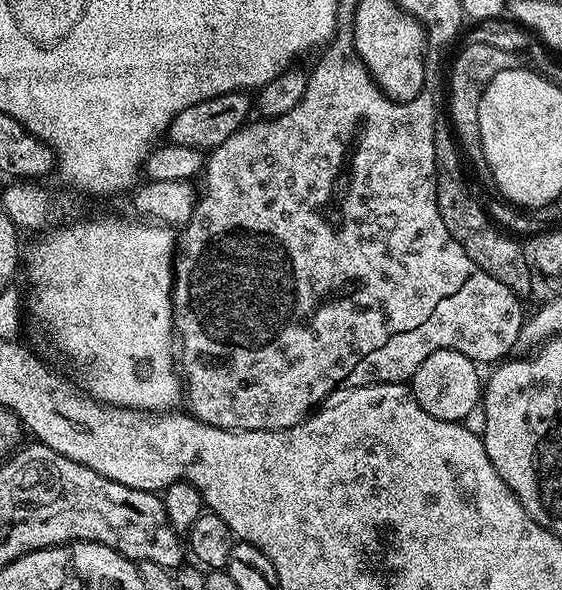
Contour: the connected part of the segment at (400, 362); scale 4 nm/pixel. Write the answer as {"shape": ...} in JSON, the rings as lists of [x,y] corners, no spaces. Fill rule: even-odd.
{"shape":[[[347,20],[340,21],[336,25],[334,36],[330,42],[322,49],[323,57],[315,64],[315,69],[310,69],[307,77],[307,89],[301,98],[301,102],[297,102],[297,106],[293,106],[293,110],[289,110],[289,114],[281,114],[275,120],[256,119],[254,122],[248,122],[242,128],[238,128],[229,138],[225,138],[225,142],[221,142],[221,146],[210,149],[209,155],[205,160],[205,167],[201,173],[201,181],[203,180],[203,188],[198,193],[195,201],[195,209],[190,218],[187,219],[185,227],[182,229],[181,235],[177,240],[177,255],[175,258],[175,286],[171,290],[171,309],[175,315],[175,334],[177,337],[177,364],[181,369],[181,379],[185,389],[185,404],[188,404],[190,415],[195,419],[205,422],[214,428],[234,428],[236,432],[248,432],[249,430],[281,430],[282,428],[292,428],[306,420],[312,415],[328,399],[327,395],[336,393],[338,389],[335,382],[340,380],[344,386],[349,382],[349,372],[351,366],[359,360],[365,358],[365,383],[367,384],[398,384],[400,382],[410,381],[411,376],[417,370],[417,366],[421,366],[421,362],[425,362],[425,358],[429,358],[429,354],[437,354],[437,350],[457,350],[461,354],[465,354],[470,360],[475,361],[480,366],[491,366],[496,362],[502,361],[504,358],[510,357],[516,351],[518,335],[521,332],[522,324],[525,319],[525,311],[523,312],[524,301],[517,294],[513,294],[513,290],[509,290],[509,286],[505,286],[505,282],[497,282],[497,278],[493,278],[493,274],[485,274],[485,270],[481,270],[481,266],[477,266],[477,262],[473,262],[473,258],[469,258],[469,254],[463,248],[463,243],[455,233],[447,229],[447,223],[441,218],[439,207],[437,206],[437,194],[431,196],[431,160],[435,157],[435,129],[431,126],[431,104],[439,98],[439,92],[435,90],[433,83],[426,83],[424,89],[413,100],[407,103],[399,103],[391,100],[372,79],[368,68],[365,67],[362,58],[358,56],[356,46],[353,43],[352,23]],[[331,238],[335,238],[337,242],[337,252],[333,256],[323,256],[323,258],[331,258],[333,268],[323,268],[317,270],[315,274],[315,290],[309,288],[309,278],[311,278],[311,268],[309,262],[303,260],[303,256],[297,256],[297,242],[303,244],[315,244],[315,242],[331,242]],[[259,242],[265,242],[265,246],[269,246],[267,242],[277,242],[279,246],[283,244],[283,248],[287,246],[287,252],[291,256],[291,270],[281,270],[281,272],[293,272],[291,280],[283,282],[283,290],[281,292],[271,292],[271,290],[259,290],[255,284],[251,286],[251,246],[259,246]],[[335,286],[335,300],[329,298],[331,292],[327,292],[329,288]]]}

